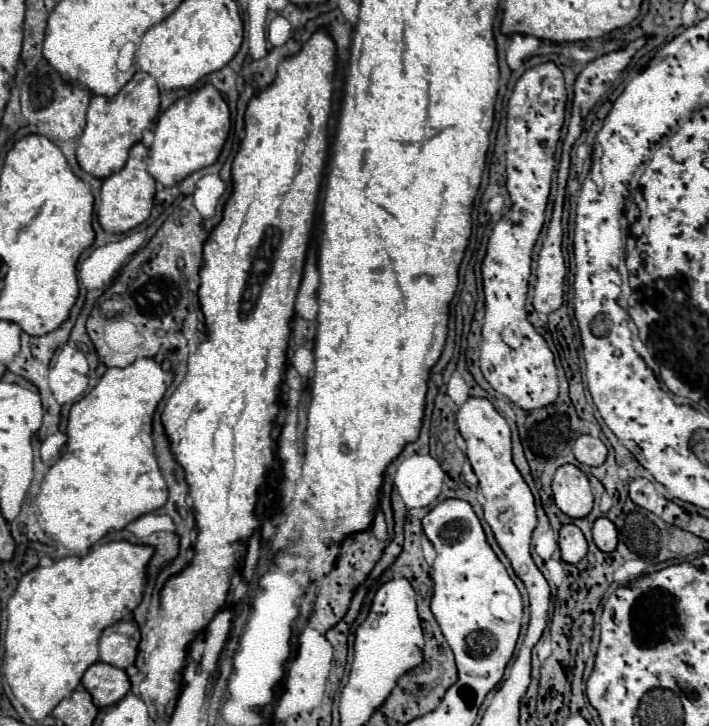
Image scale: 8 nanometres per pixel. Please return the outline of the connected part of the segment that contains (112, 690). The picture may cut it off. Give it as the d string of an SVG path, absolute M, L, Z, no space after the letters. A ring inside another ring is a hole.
M101 661L93 663L85 671L81 683L91 693L93 701L95 701L95 705L99 709L115 705L131 689L129 677L127 677L127 673L123 669L107 665L107 663L101 663Z

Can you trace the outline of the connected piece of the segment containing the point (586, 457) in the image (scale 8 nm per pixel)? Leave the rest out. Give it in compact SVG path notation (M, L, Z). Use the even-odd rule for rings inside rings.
M579 435L573 445L573 453L579 463L599 467L607 457L607 447L601 439L595 439L591 435Z

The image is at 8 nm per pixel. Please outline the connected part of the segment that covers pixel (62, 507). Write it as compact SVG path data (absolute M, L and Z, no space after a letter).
M137 359L129 367L111 367L101 381L69 411L67 445L59 461L49 469L35 497L39 527L69 551L86 555L109 531L119 531L133 519L153 513L167 501L167 485L153 455L152 421L157 403L163 399L173 375L163 371L155 359Z

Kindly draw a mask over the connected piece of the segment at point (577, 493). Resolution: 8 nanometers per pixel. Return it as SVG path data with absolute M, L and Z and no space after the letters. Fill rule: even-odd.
M571 463L561 465L553 477L551 489L557 507L565 515L577 519L577 517L587 517L591 513L593 507L591 483L579 467Z

